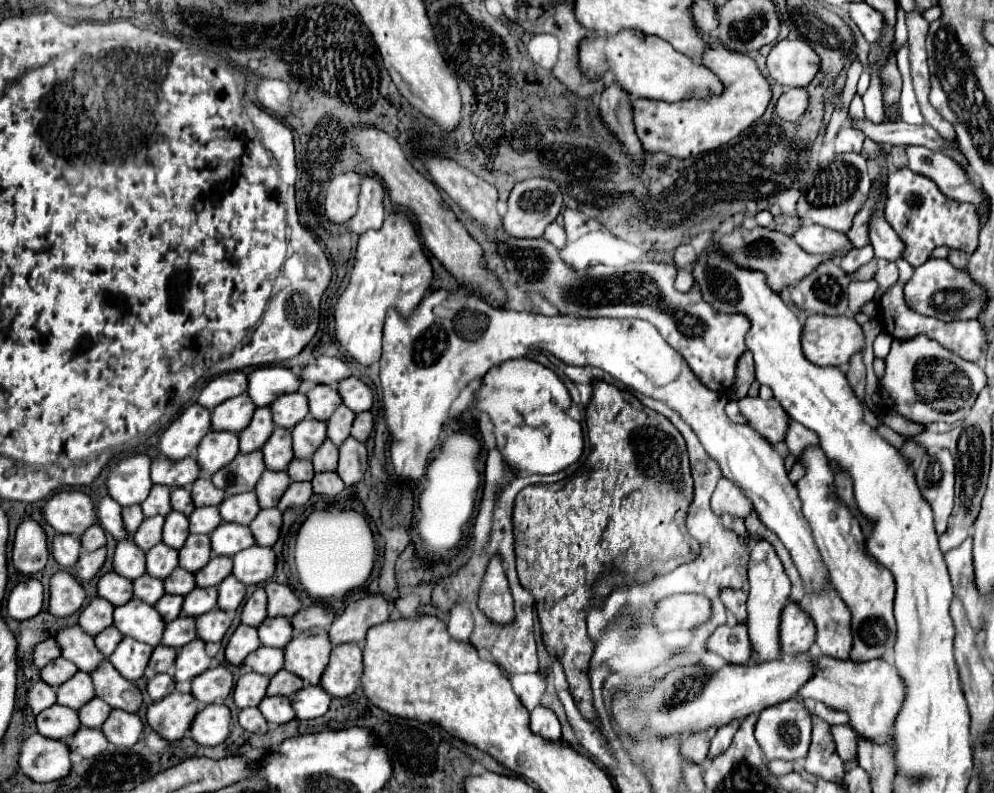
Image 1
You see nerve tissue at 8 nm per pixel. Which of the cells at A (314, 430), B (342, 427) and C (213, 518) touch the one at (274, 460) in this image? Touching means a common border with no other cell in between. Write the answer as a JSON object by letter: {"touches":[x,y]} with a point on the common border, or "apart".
{"A":{"touches":[292,444]},"B":"apart","C":"apart"}

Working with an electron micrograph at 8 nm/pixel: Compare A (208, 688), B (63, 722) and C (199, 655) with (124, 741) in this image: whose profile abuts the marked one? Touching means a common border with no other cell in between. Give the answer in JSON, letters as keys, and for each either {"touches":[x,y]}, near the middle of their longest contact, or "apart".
{"A":"apart","B":"apart","C":"apart"}

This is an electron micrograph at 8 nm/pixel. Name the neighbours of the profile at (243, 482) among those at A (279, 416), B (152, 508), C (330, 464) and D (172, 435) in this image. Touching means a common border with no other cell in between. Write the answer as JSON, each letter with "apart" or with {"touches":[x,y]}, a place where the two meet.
{"A":"apart","B":"apart","C":"apart","D":"apart"}

